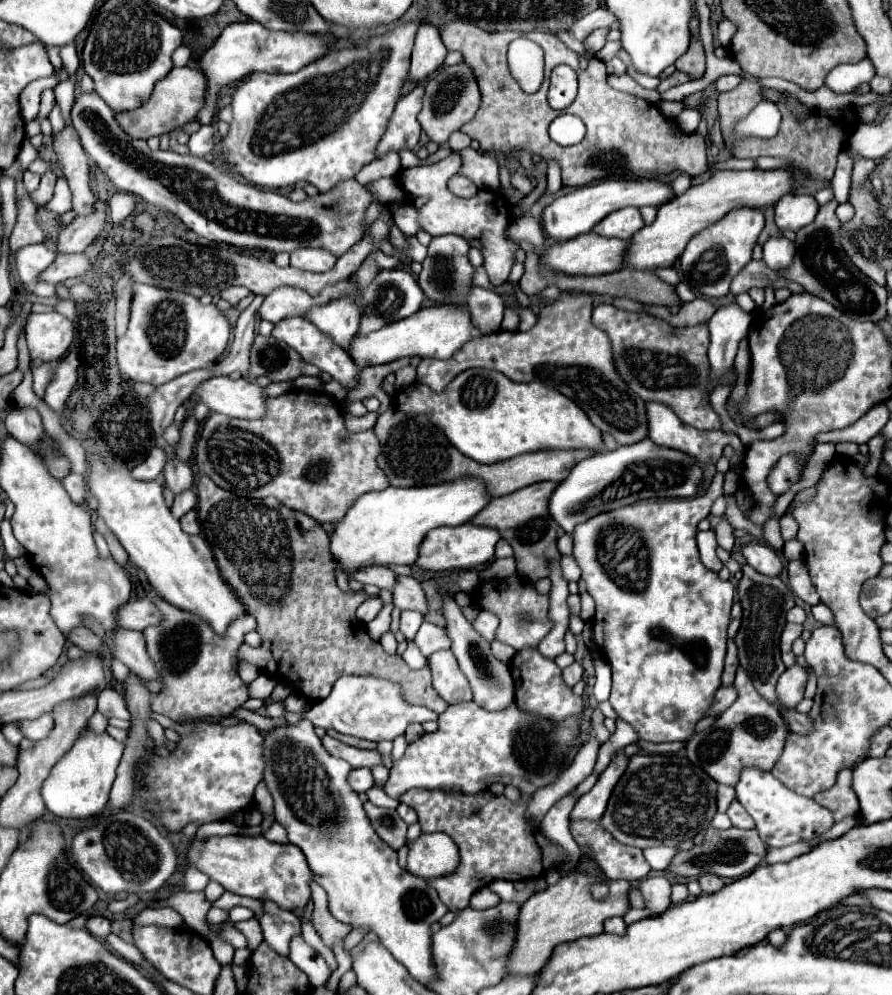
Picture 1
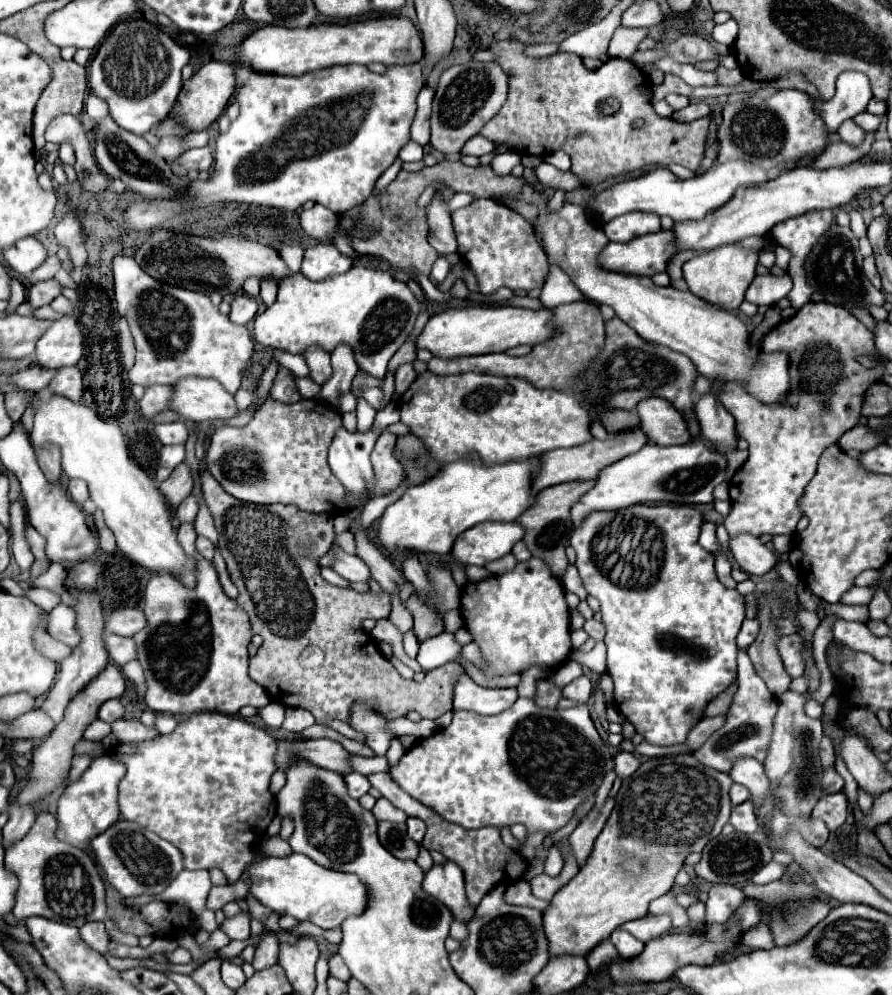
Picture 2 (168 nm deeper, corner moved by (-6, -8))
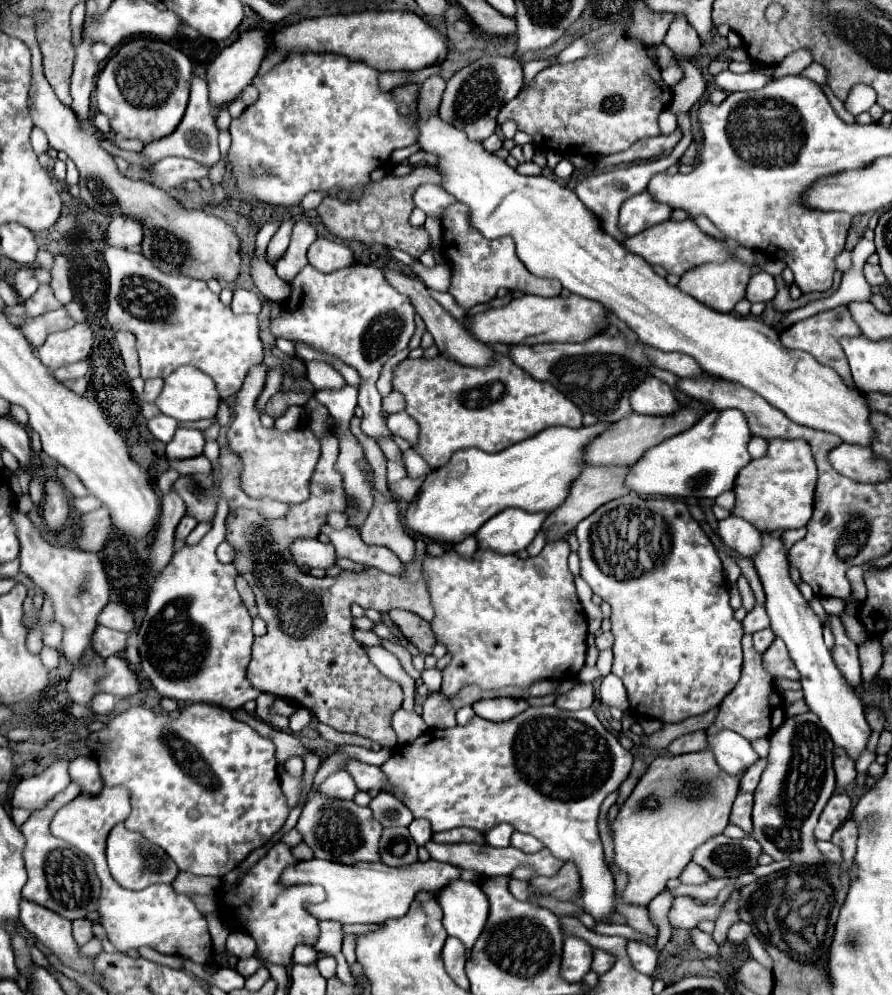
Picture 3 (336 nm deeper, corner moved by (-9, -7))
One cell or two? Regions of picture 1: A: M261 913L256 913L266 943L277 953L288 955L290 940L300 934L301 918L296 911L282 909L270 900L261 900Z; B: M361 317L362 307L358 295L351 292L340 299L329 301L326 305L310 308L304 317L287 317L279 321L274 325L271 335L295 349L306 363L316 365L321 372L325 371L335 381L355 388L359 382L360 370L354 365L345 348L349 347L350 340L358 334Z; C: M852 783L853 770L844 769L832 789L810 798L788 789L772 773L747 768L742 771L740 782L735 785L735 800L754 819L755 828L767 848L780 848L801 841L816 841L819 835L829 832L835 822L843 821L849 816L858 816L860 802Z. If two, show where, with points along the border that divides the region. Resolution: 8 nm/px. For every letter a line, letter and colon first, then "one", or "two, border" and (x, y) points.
A: one
B: two, border (304, 318), (315, 324), (336, 344), (344, 348)
C: two, border (813, 800), (827, 808), (835, 821)

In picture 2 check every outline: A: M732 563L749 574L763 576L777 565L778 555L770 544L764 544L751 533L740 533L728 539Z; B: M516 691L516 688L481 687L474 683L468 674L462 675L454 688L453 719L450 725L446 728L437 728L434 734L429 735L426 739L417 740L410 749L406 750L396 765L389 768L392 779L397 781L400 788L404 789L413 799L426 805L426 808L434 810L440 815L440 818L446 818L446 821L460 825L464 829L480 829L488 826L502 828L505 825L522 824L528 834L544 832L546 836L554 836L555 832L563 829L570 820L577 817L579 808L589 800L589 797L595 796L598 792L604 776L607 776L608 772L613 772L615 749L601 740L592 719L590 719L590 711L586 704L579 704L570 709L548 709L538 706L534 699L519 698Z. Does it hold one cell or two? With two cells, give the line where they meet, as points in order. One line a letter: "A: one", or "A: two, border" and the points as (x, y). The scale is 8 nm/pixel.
A: one
B: two, border (518, 697), (504, 711), (496, 714), (485, 715), (465, 709), (453, 710)

